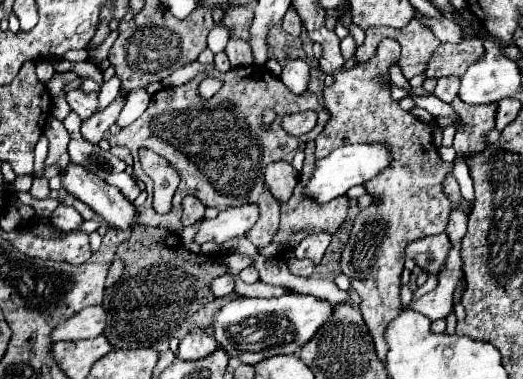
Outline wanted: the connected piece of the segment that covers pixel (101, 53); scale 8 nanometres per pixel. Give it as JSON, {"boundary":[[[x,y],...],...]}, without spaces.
{"boundary":[[[118,30],[112,31],[102,45],[100,45],[95,50],[89,51],[89,57],[91,59],[96,59],[92,60],[92,62],[96,63],[96,65],[99,65],[104,59],[108,57],[109,49],[113,45],[115,39],[117,39],[118,35]]]}

